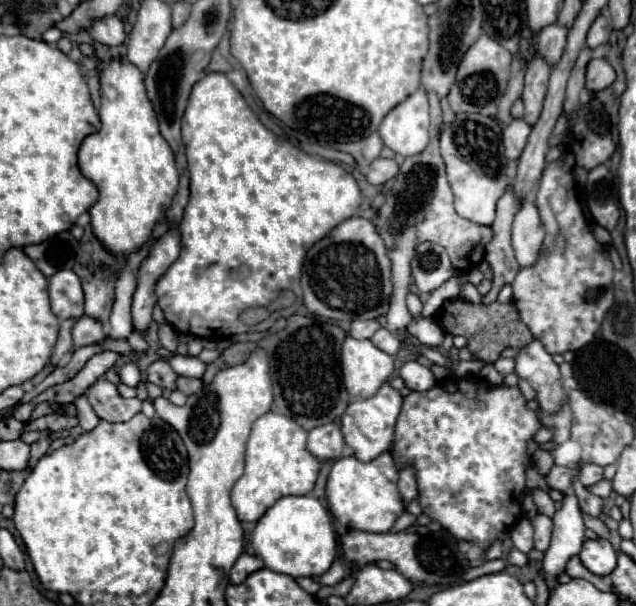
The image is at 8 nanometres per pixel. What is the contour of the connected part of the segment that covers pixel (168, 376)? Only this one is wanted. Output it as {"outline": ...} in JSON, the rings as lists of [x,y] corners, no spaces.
{"outline":[[[155,360],[151,366],[149,366],[149,372],[147,372],[147,380],[165,388],[165,390],[175,390],[177,388],[177,372],[169,366],[167,360]]]}

